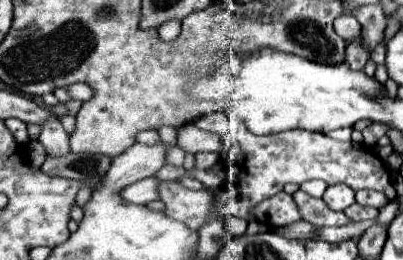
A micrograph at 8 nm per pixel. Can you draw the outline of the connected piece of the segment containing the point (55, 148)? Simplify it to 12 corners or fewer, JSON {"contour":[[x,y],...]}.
{"contour":[[60,119],[40,125],[38,141],[48,155],[70,153],[68,133]]}

